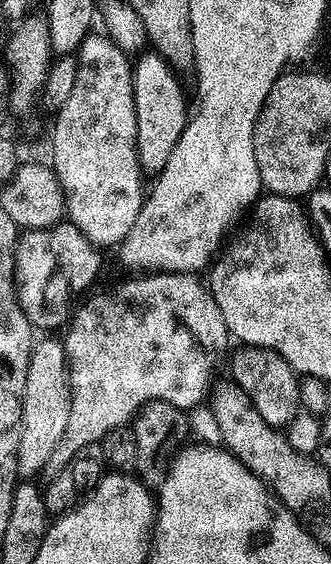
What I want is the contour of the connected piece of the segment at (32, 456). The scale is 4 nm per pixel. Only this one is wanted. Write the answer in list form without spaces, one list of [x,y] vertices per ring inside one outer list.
[[[39,339],[28,357],[28,368],[25,378],[22,378],[22,434],[19,442],[19,452],[17,454],[18,472],[21,477],[32,478],[45,469],[52,452],[56,448],[56,443],[63,436],[64,428],[68,424],[68,416],[71,413],[71,386],[68,371],[68,362],[63,343],[57,340]]]

